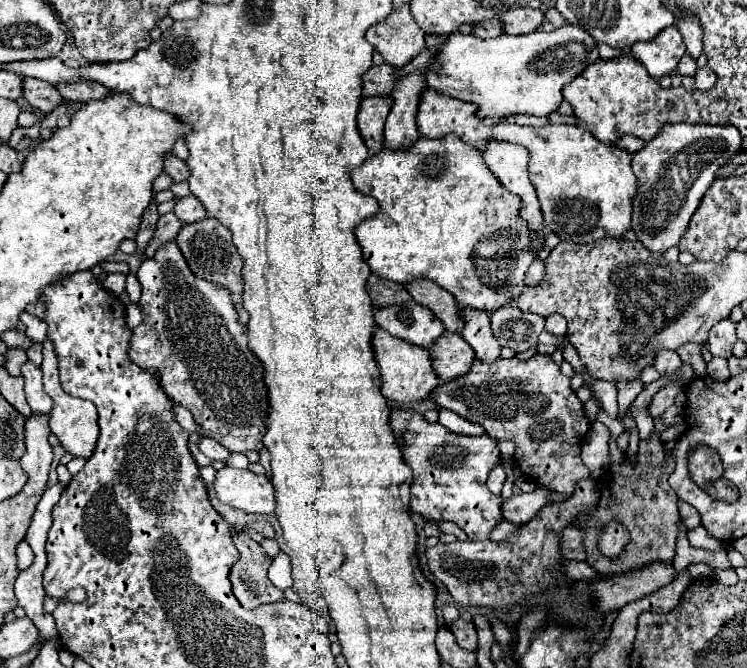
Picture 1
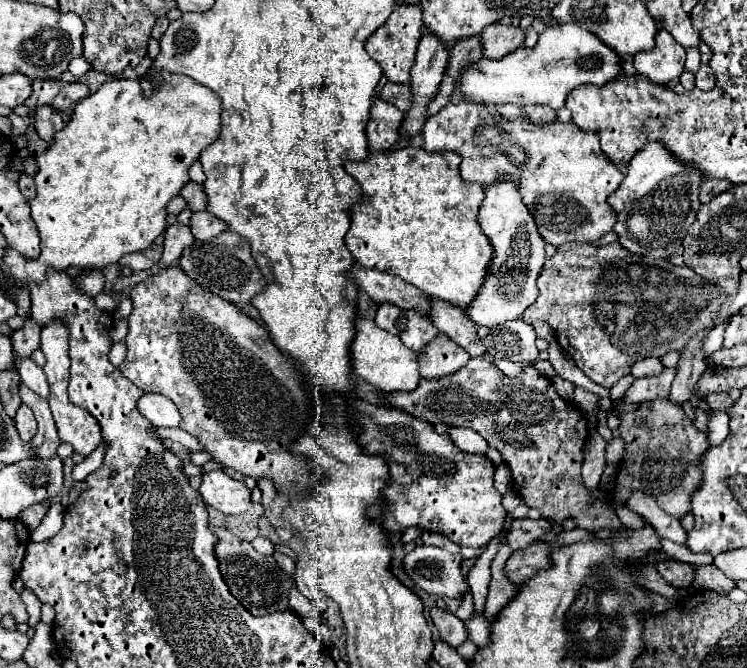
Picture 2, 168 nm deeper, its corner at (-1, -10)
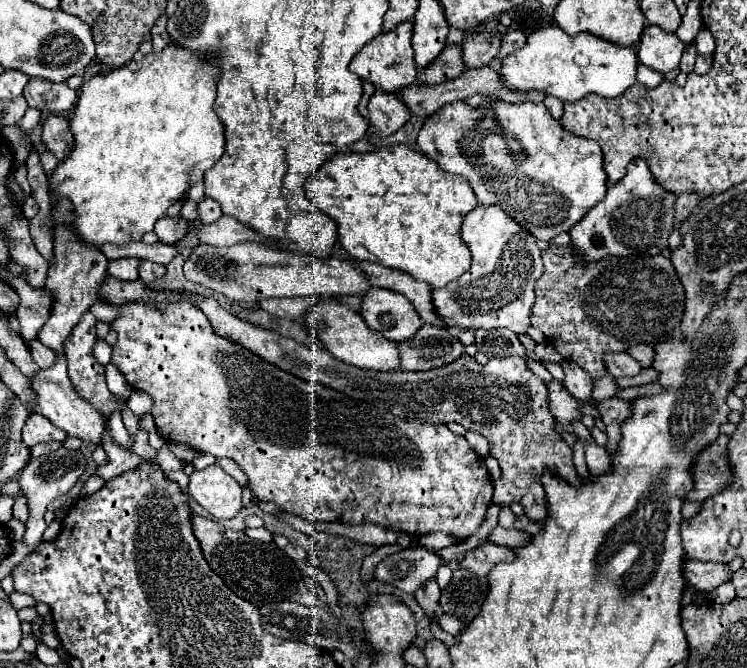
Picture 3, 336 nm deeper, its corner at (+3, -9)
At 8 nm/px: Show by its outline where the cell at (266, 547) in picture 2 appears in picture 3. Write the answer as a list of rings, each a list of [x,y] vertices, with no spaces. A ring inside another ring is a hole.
[[[259,527],[259,529],[247,529],[245,531],[251,539],[259,541],[259,543],[273,543],[273,533],[267,531],[265,527]]]

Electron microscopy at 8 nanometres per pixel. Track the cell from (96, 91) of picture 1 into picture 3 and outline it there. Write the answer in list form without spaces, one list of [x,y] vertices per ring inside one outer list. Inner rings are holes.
[[[29,79],[27,89],[23,91],[29,107],[39,109],[41,113],[65,113],[73,107],[77,93],[67,83],[53,83],[47,79]]]

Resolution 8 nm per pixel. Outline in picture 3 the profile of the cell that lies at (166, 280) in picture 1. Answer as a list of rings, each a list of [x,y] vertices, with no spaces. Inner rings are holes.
[[[181,297],[179,301],[171,301],[163,305],[161,309],[155,309],[151,301],[143,305],[141,301],[131,301],[131,305],[121,305],[119,317],[111,323],[111,327],[119,333],[117,343],[113,345],[113,363],[119,367],[131,389],[145,391],[153,397],[155,407],[153,407],[153,417],[157,431],[165,441],[171,443],[185,443],[191,445],[193,449],[201,453],[211,453],[215,457],[229,457],[233,459],[243,473],[249,477],[251,491],[259,501],[273,501],[287,513],[299,515],[307,521],[325,521],[325,523],[345,523],[345,525],[361,525],[361,523],[373,523],[381,525],[399,533],[411,533],[411,535],[425,535],[433,531],[443,531],[447,535],[453,535],[457,539],[469,539],[479,525],[485,519],[485,513],[491,505],[493,499],[493,481],[491,475],[483,463],[483,457],[479,457],[465,437],[453,435],[445,425],[431,425],[431,423],[421,423],[421,421],[407,421],[391,415],[389,411],[381,411],[377,407],[371,407],[369,403],[355,401],[339,391],[333,391],[321,383],[309,383],[303,381],[277,365],[271,365],[263,361],[261,357],[255,357],[249,349],[243,349],[241,345],[235,345],[233,341],[227,341],[225,337],[219,337],[215,329],[211,329],[211,321],[207,321],[207,315],[201,313],[201,309],[195,305],[195,301],[187,301],[187,297]]]

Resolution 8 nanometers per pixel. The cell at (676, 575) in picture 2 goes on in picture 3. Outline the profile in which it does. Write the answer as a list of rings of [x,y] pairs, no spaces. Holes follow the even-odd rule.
[[[695,559],[683,561],[683,577],[689,585],[693,585],[699,591],[713,591],[721,583],[727,583],[731,579],[731,573],[721,563],[703,563]]]

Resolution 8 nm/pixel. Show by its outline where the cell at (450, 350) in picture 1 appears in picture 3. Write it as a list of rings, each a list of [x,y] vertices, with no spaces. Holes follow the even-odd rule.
[[[423,325],[415,337],[399,343],[401,367],[405,371],[427,371],[459,359],[465,351],[465,345],[455,339],[431,339],[429,333],[447,333],[437,325]]]

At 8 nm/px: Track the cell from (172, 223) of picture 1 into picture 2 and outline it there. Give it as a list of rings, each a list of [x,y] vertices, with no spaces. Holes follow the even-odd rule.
[[[173,224],[173,226],[167,226],[165,230],[165,244],[163,244],[163,258],[161,262],[163,264],[171,264],[175,262],[185,248],[189,248],[193,244],[193,234],[189,230],[189,226],[185,224]]]

